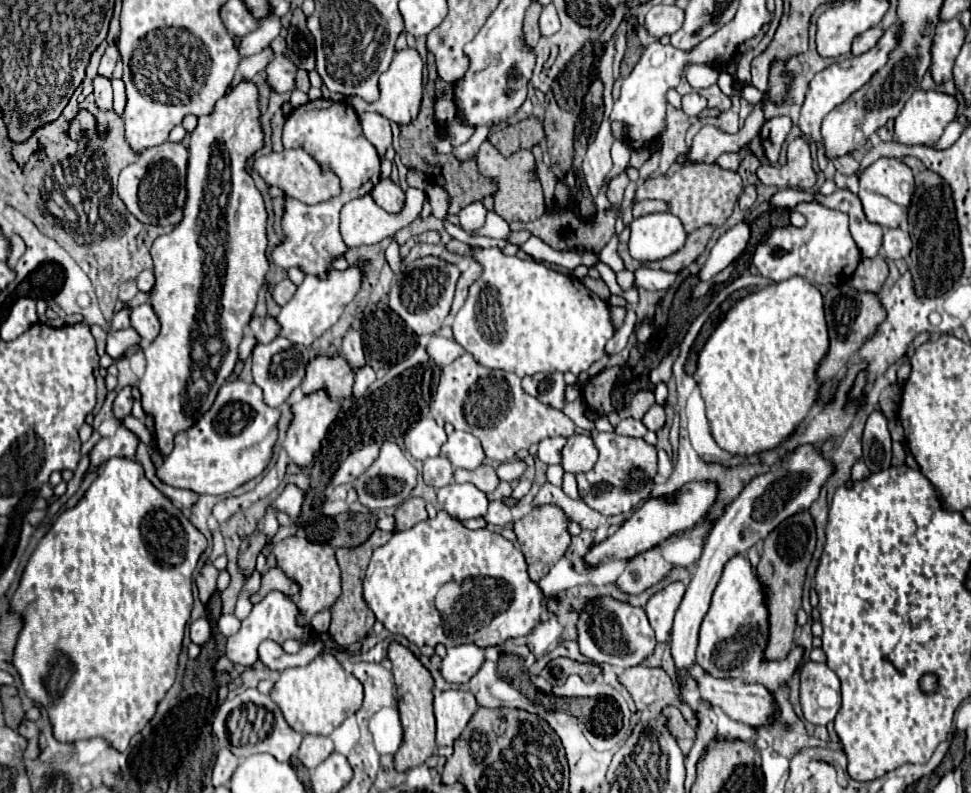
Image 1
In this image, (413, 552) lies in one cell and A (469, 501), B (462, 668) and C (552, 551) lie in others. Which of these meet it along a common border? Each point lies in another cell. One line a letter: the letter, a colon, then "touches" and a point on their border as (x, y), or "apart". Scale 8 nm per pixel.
A: touches (449, 514)
B: touches (467, 643)
C: touches (526, 563)

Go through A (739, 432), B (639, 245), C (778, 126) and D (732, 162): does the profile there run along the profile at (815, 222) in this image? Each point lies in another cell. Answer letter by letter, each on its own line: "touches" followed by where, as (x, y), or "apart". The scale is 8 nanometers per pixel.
A: touches (810, 281)
B: apart
C: apart
D: apart

